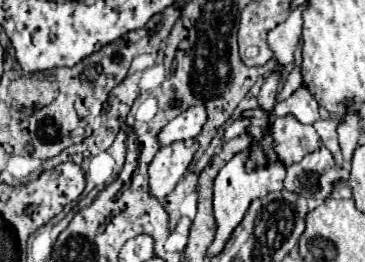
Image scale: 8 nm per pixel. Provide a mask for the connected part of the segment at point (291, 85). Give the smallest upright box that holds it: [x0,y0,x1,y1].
[278,67,302,101]

